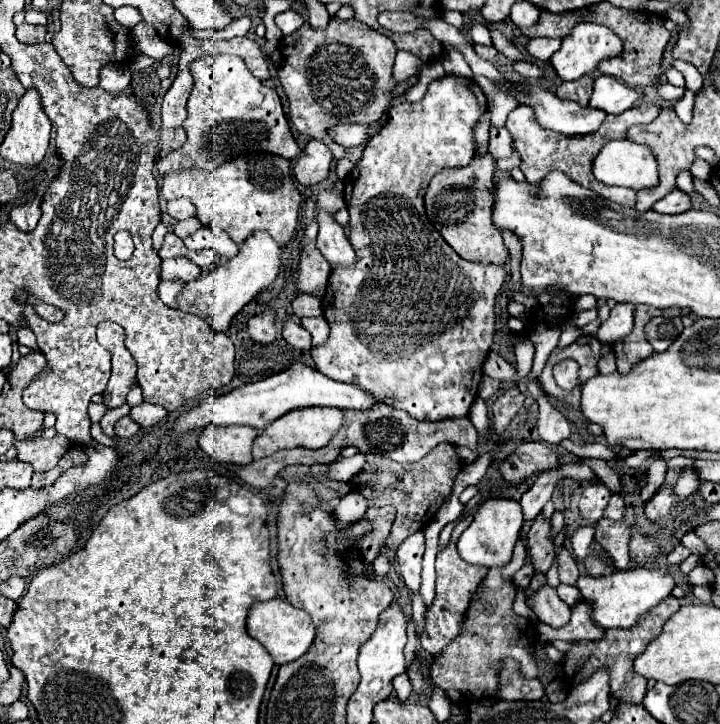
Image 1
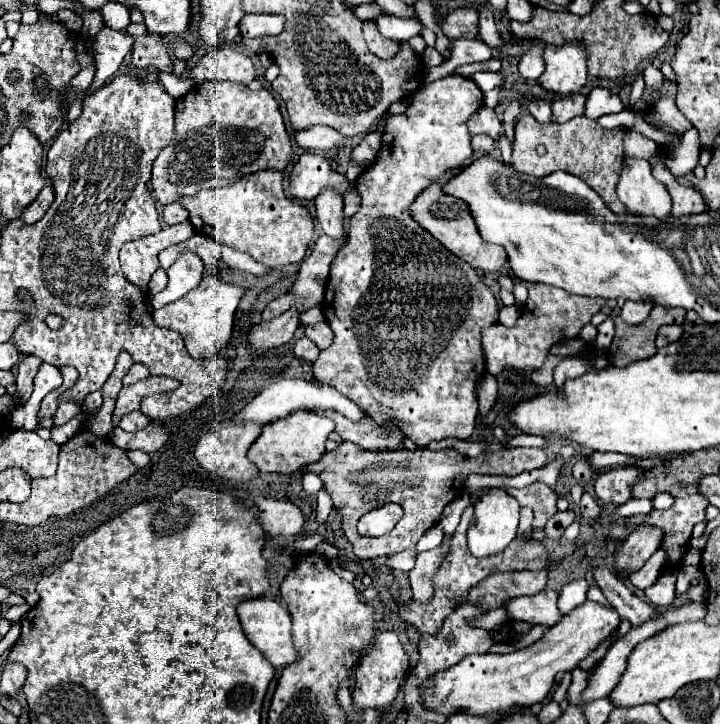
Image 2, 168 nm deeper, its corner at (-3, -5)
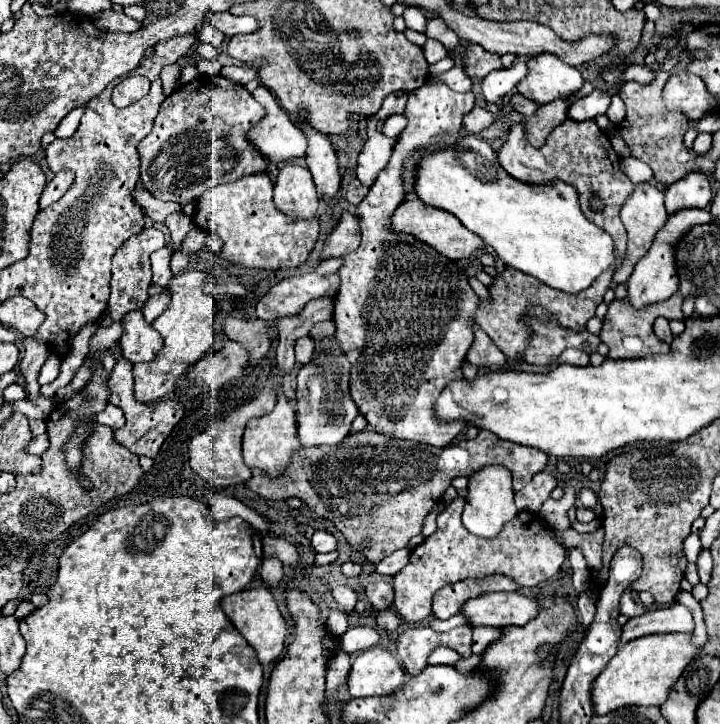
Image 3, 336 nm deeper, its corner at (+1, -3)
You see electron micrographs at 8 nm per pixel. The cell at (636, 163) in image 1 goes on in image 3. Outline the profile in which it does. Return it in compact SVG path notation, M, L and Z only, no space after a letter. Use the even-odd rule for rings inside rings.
M640 183L640 185L636 185L634 195L630 195L630 199L626 201L626 205L620 211L620 217L622 217L622 223L624 223L626 231L628 231L628 253L626 253L624 263L614 273L614 281L616 283L626 283L630 279L630 275L632 275L634 265L648 253L656 233L664 227L664 223L668 219L668 213L664 209L664 193L654 183Z

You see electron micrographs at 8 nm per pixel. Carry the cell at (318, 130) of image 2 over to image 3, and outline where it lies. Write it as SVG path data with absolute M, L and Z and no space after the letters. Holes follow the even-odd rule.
M262 85L252 95L266 111L266 117L248 131L248 141L256 147L256 151L268 163L282 163L292 157L302 157L306 151L306 137L290 121L276 97Z

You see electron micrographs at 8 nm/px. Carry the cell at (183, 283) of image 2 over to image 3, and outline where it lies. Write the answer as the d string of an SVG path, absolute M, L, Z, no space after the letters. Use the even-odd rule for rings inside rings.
M184 211L182 213L174 213L174 215L168 215L168 219L164 221L164 225L170 229L170 235L172 235L172 241L170 241L170 247L180 247L186 233L194 227L194 219L192 215L186 215Z

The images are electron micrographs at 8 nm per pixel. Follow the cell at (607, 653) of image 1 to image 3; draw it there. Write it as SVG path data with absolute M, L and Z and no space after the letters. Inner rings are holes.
M596 529L592 533L582 533L582 535L562 535L560 531L554 531L556 539L566 547L566 549L572 549L572 547L578 547L582 549L586 561L588 561L588 567L598 573L600 571L600 565L602 565L602 543L604 543L604 529Z

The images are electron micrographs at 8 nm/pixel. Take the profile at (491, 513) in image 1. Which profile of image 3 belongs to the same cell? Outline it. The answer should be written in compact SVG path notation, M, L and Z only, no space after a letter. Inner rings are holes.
M488 465L468 477L468 495L466 495L466 505L464 505L464 513L462 513L462 523L470 533L480 535L480 537L498 535L502 525L508 523L510 519L514 519L516 513L518 513L518 509L514 505L512 475L506 467Z

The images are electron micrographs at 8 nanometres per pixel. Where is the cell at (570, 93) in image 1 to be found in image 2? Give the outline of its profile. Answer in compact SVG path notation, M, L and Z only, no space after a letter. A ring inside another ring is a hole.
M574 93L574 95L568 95L568 97L558 97L552 105L554 105L554 121L556 123L566 123L572 117L584 115L586 95L584 93Z

